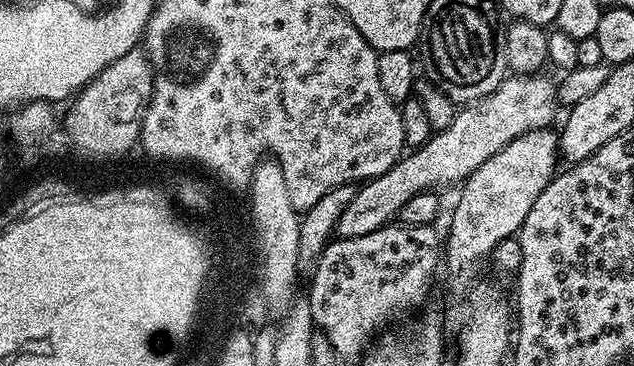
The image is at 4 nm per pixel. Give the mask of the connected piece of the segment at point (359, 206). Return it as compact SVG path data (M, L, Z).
M543 72L505 76L504 82L490 96L471 101L468 105L457 108L456 118L450 123L450 127L433 132L432 137L425 145L405 152L390 171L377 177L371 177L357 188L352 200L346 204L345 210L338 216L335 236L358 239L358 235L370 235L370 231L378 231L386 225L393 224L399 218L402 207L406 207L406 203L410 199L414 199L414 195L439 190L439 185L459 186L468 180L471 173L478 171L478 167L482 167L482 163L486 163L486 159L490 159L490 155L498 155L498 151L502 151L502 147L506 147L506 143L510 143L530 131L549 128L553 124L551 121L556 117L556 109L558 110L557 82L544 76Z

